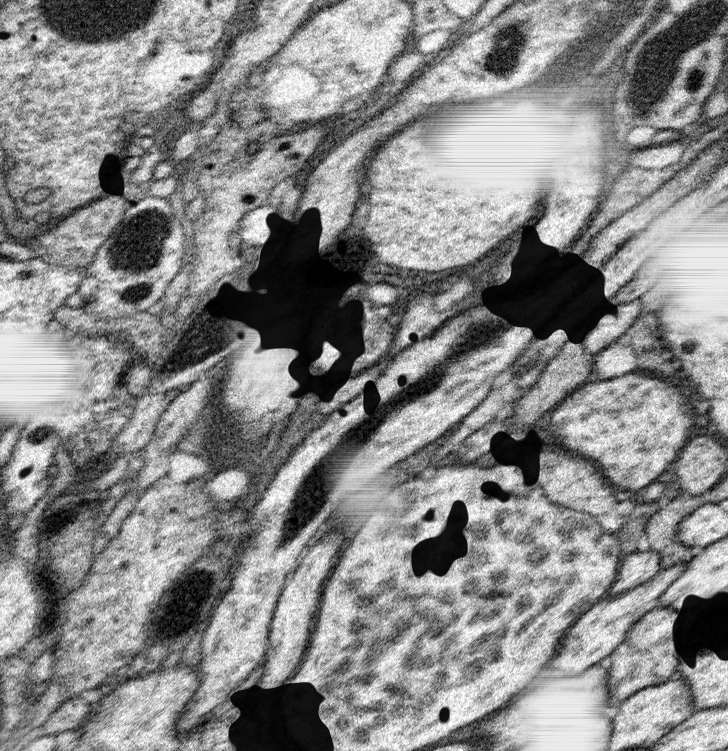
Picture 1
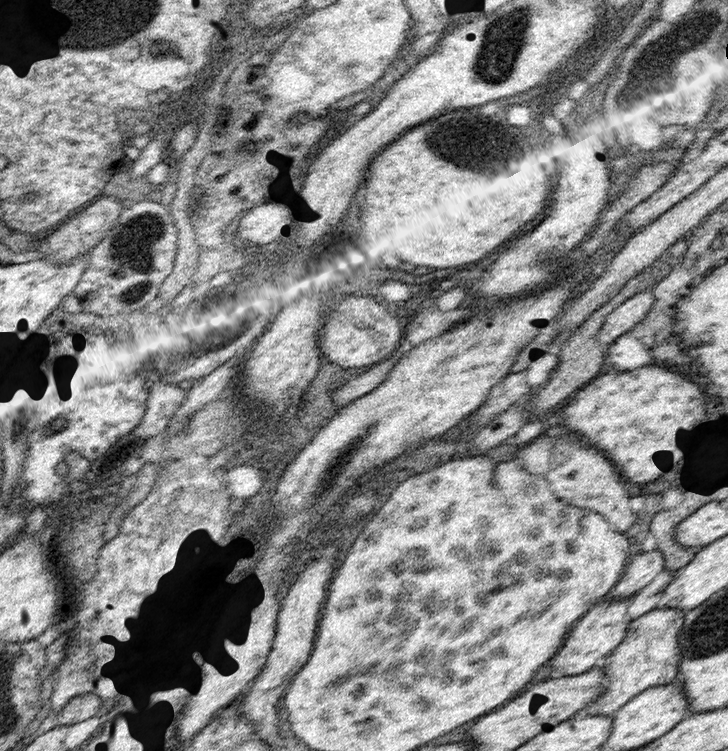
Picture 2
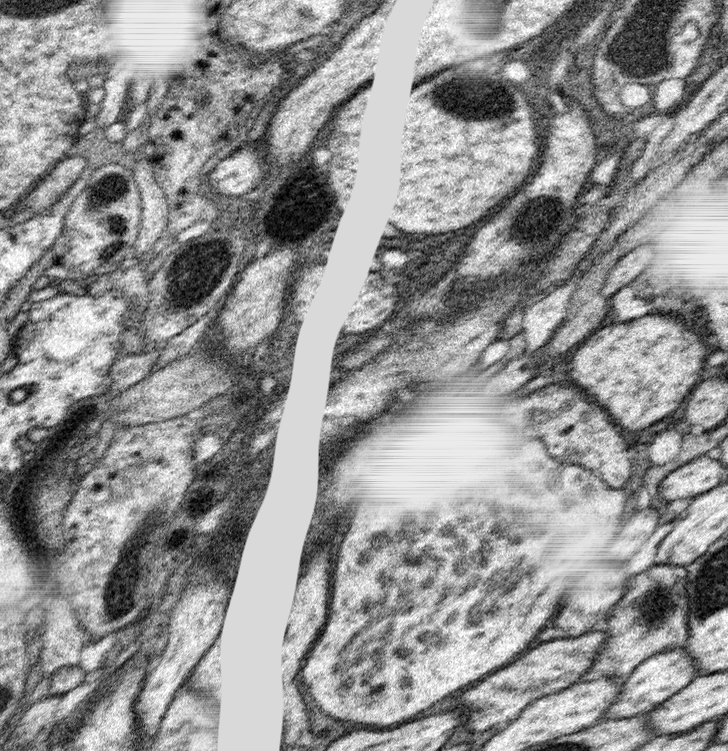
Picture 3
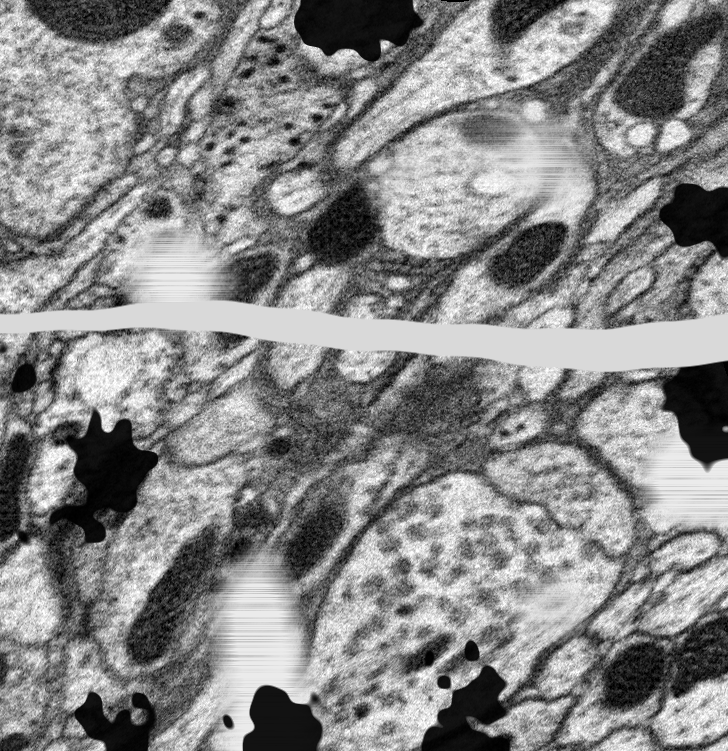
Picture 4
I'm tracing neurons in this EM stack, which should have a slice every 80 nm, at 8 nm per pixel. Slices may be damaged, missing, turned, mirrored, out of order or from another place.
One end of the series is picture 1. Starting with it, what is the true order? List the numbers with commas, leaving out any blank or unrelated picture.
1, 2, 3, 4

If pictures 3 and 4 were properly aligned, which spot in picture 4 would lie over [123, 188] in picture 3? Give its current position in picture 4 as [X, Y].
[166, 210]

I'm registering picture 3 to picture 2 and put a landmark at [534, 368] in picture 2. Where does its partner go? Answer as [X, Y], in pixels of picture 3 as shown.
[532, 328]

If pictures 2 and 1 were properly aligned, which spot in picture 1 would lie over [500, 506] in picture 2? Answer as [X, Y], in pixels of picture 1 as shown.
[493, 509]

